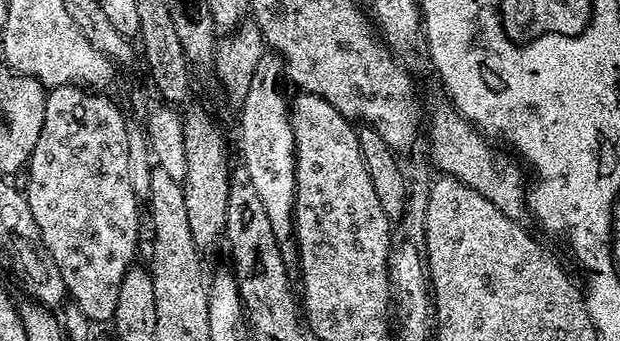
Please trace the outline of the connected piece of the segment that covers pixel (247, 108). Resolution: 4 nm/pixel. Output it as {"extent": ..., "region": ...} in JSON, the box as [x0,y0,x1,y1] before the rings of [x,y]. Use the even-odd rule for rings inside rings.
{"extent":[240,58,298,265],"region":[[[265,58],[258,66],[258,71],[252,79],[252,85],[241,102],[240,131],[242,133],[242,153],[246,163],[246,179],[257,190],[272,222],[272,231],[281,245],[281,253],[287,265],[297,262],[298,253],[293,235],[296,229],[297,206],[297,155],[295,154],[294,126],[290,121],[290,103],[286,99],[282,79],[282,67],[277,58]]]}

